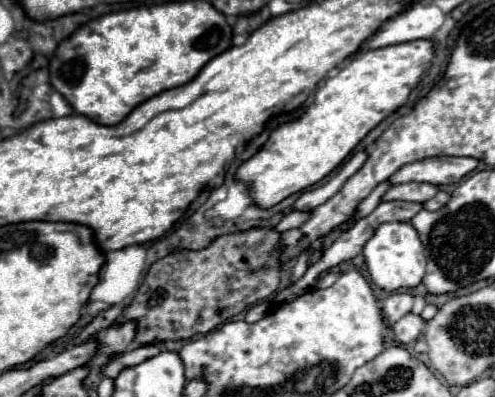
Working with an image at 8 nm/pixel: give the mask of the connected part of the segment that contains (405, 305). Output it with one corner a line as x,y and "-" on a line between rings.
393,293
385,301
381,301
381,309
383,309
387,325
391,325
397,319
401,319
403,315
407,315
411,311
411,307
413,307
413,295
409,295
409,293

